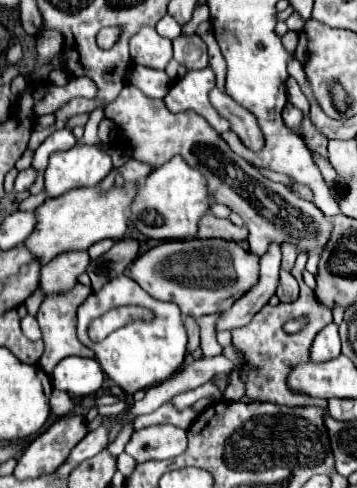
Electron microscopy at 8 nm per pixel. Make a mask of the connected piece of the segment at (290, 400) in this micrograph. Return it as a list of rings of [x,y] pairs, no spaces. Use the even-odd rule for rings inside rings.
[[[304,280],[298,282],[300,284],[300,296],[296,302],[288,302],[288,304],[278,304],[278,306],[270,306],[266,304],[248,326],[244,328],[236,328],[232,330],[232,342],[234,346],[246,356],[248,364],[254,364],[254,372],[250,372],[248,380],[246,380],[246,396],[250,400],[260,400],[260,402],[274,402],[274,404],[288,404],[288,406],[322,406],[322,400],[318,398],[308,398],[308,396],[296,396],[288,384],[288,372],[292,364],[298,362],[308,362],[308,352],[312,346],[314,336],[332,322],[332,310],[326,306],[320,306],[314,298],[312,288],[308,288],[304,284]],[[298,316],[308,316],[310,322],[308,326],[298,332],[298,334],[286,334],[282,330],[284,322],[290,318],[298,318]]]

